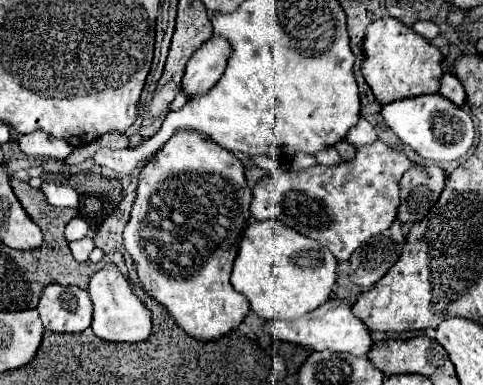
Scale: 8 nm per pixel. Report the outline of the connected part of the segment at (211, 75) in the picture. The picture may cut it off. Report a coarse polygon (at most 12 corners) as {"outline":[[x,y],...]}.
{"outline":[[213,35],[189,59],[183,91],[207,93],[223,75],[231,45]]}

